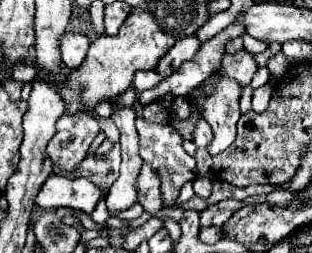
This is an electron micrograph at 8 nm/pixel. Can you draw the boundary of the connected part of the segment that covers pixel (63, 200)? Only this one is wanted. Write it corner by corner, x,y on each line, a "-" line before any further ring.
49,176
49,180
43,184
39,196
37,196
37,206
43,210
51,208
75,208
85,214
91,214
101,198
105,198
107,192
97,188
91,180
87,178
61,178
61,176

